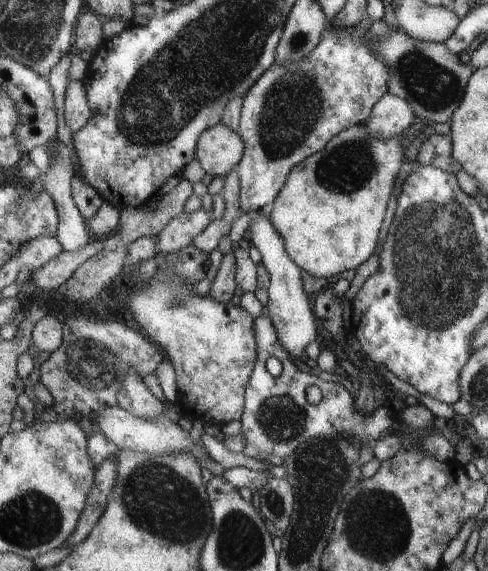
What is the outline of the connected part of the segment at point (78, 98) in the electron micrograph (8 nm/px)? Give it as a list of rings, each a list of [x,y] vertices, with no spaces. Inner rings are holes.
[[[71,81],[66,88],[65,93],[65,118],[66,124],[72,132],[77,132],[83,128],[92,110],[88,105],[86,88],[82,81]]]

